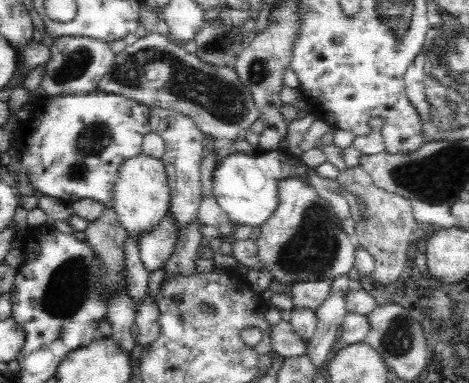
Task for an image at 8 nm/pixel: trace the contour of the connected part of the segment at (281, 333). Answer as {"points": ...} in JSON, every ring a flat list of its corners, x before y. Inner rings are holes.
{"points":[[280,320,272,326,270,339,274,351,284,359,308,354,308,343,296,333,290,322]]}

